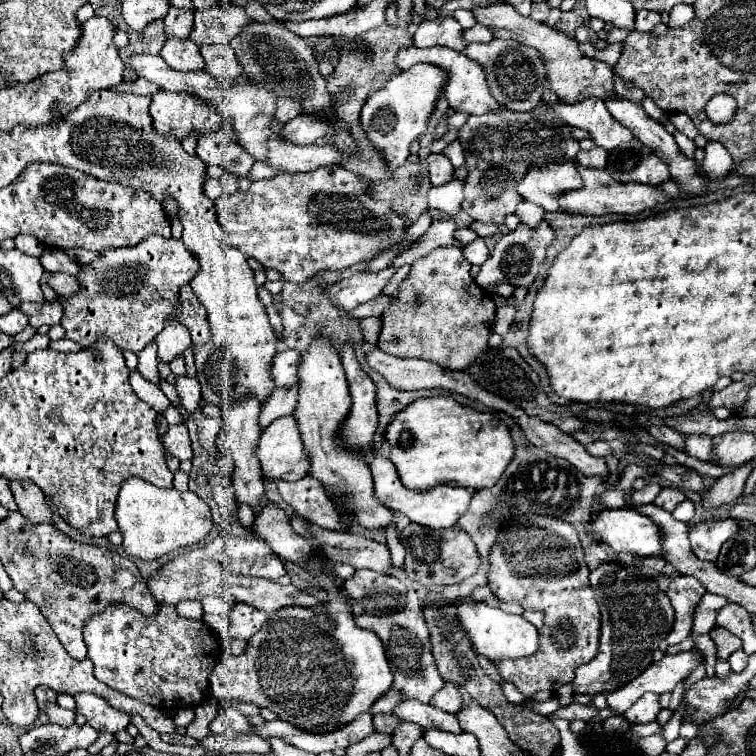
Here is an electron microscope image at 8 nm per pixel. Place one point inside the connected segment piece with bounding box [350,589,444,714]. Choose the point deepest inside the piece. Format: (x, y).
(405, 636)

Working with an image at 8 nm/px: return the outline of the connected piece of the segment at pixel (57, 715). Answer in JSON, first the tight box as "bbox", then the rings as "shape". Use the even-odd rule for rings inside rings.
{"bbox":[46,704,76,726],"shape":[[[48,704],[48,710],[46,710],[46,716],[50,722],[56,722],[60,726],[72,726],[76,722],[76,714],[72,710],[66,710],[66,708],[60,708],[58,704]]]}

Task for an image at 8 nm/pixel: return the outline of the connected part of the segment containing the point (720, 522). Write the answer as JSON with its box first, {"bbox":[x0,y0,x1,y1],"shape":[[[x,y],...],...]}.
{"bbox":[690,519,738,562],"shape":[[[718,519],[714,522],[702,522],[692,526],[690,544],[692,552],[700,560],[716,562],[722,544],[738,532],[738,524],[733,519]]]}

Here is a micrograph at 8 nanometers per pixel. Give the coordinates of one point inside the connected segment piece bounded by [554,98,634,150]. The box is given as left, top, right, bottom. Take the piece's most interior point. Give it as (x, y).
(591, 115)

